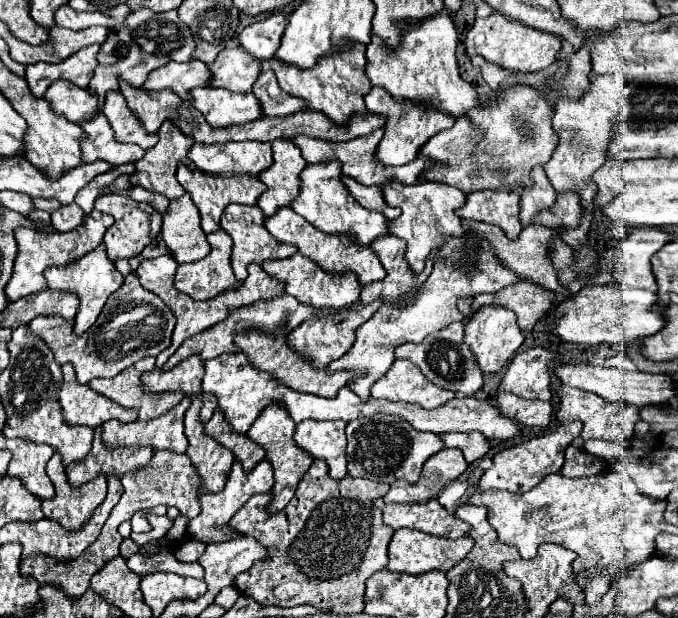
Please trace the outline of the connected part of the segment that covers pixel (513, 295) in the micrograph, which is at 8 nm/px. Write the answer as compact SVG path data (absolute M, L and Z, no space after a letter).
M519 281L511 287L503 287L497 293L481 293L473 299L473 311L483 305L507 307L517 315L517 325L521 331L531 331L535 323L547 315L547 311L557 305L559 297L531 281Z

